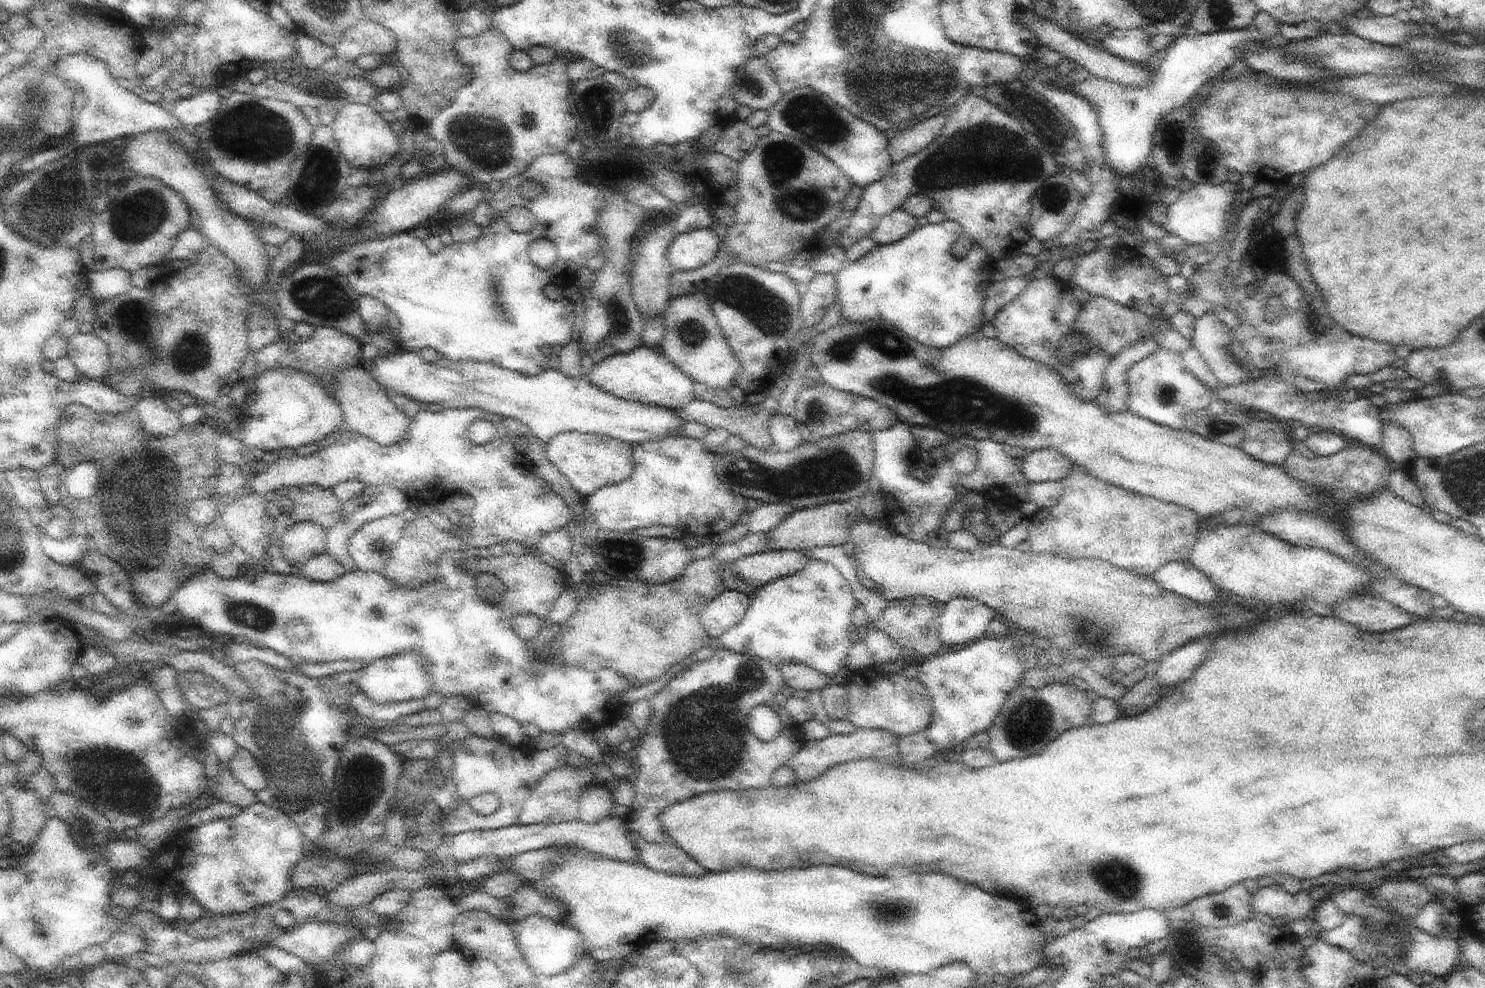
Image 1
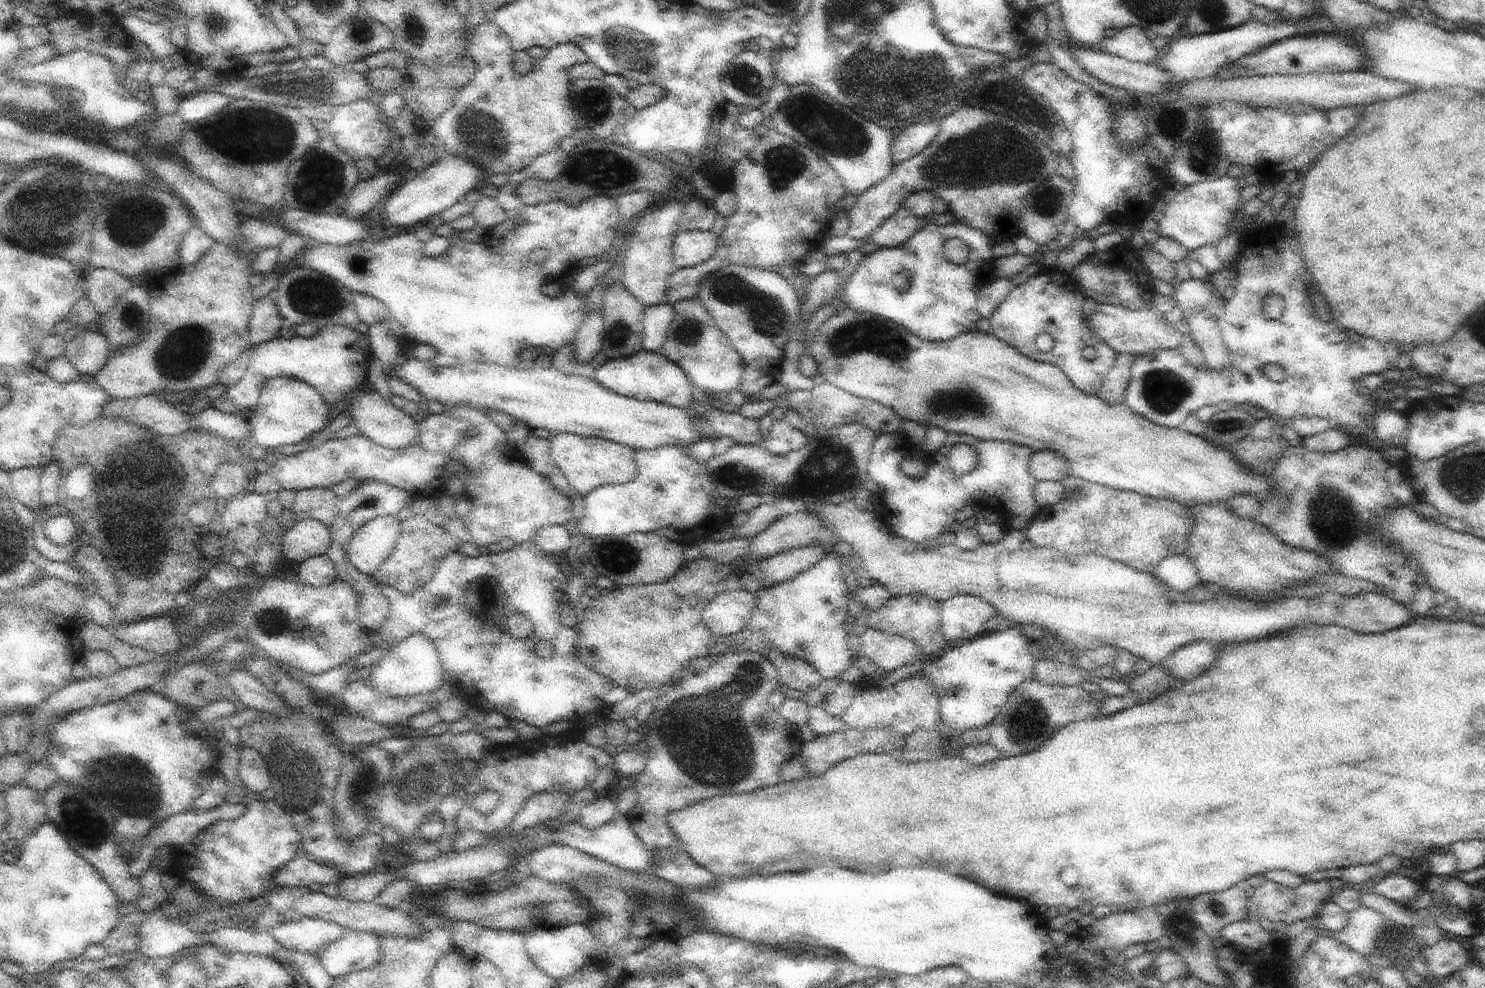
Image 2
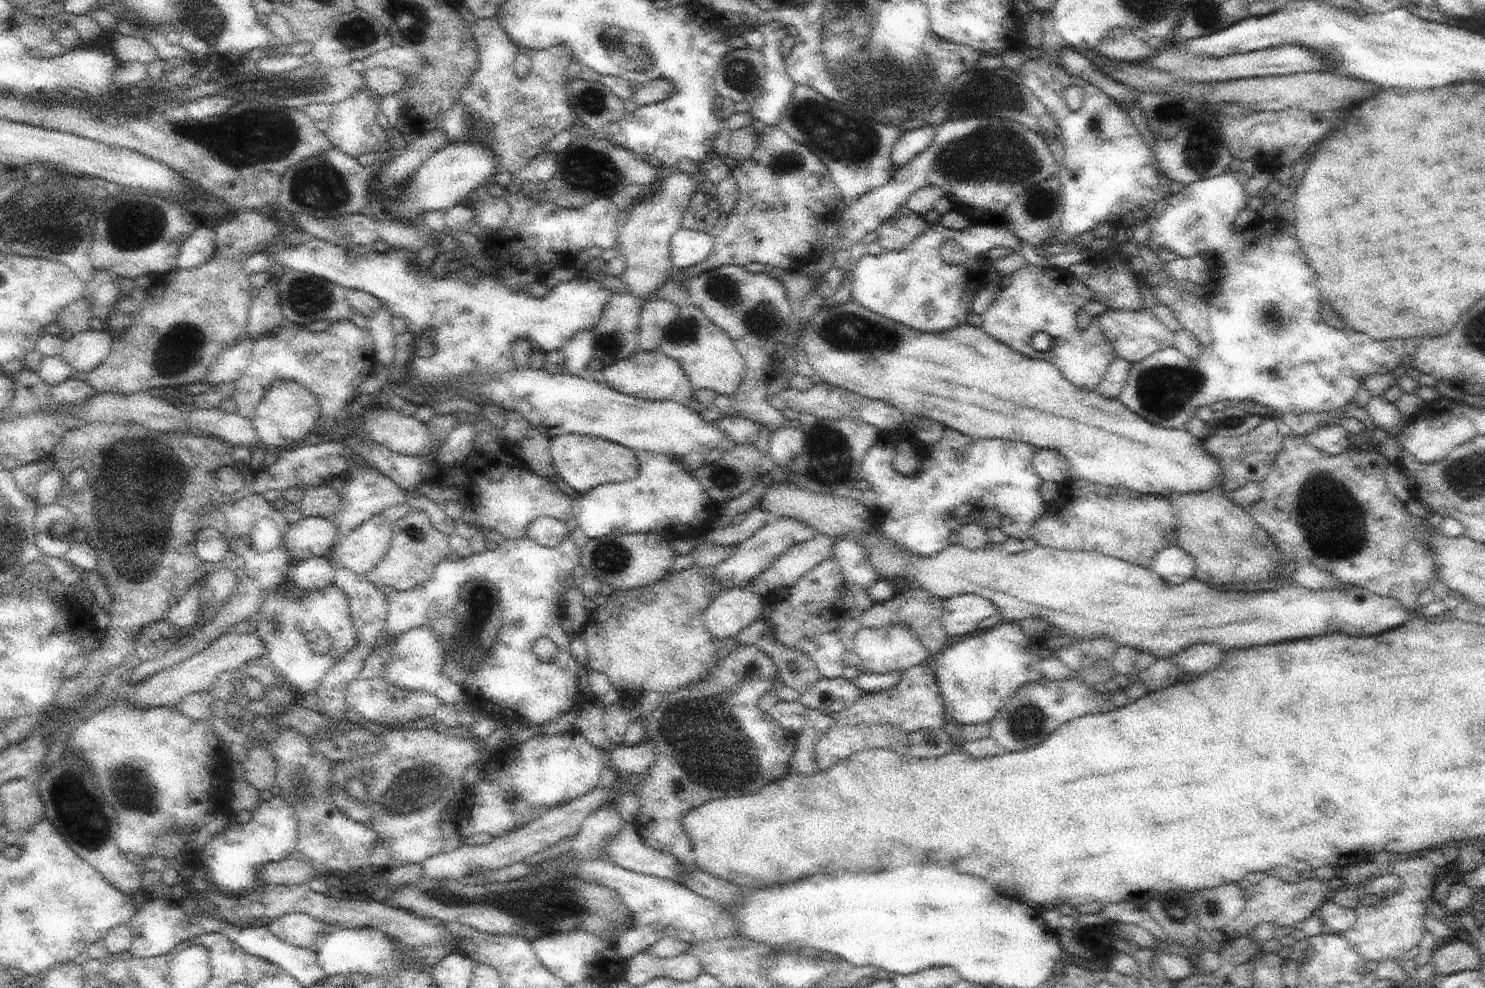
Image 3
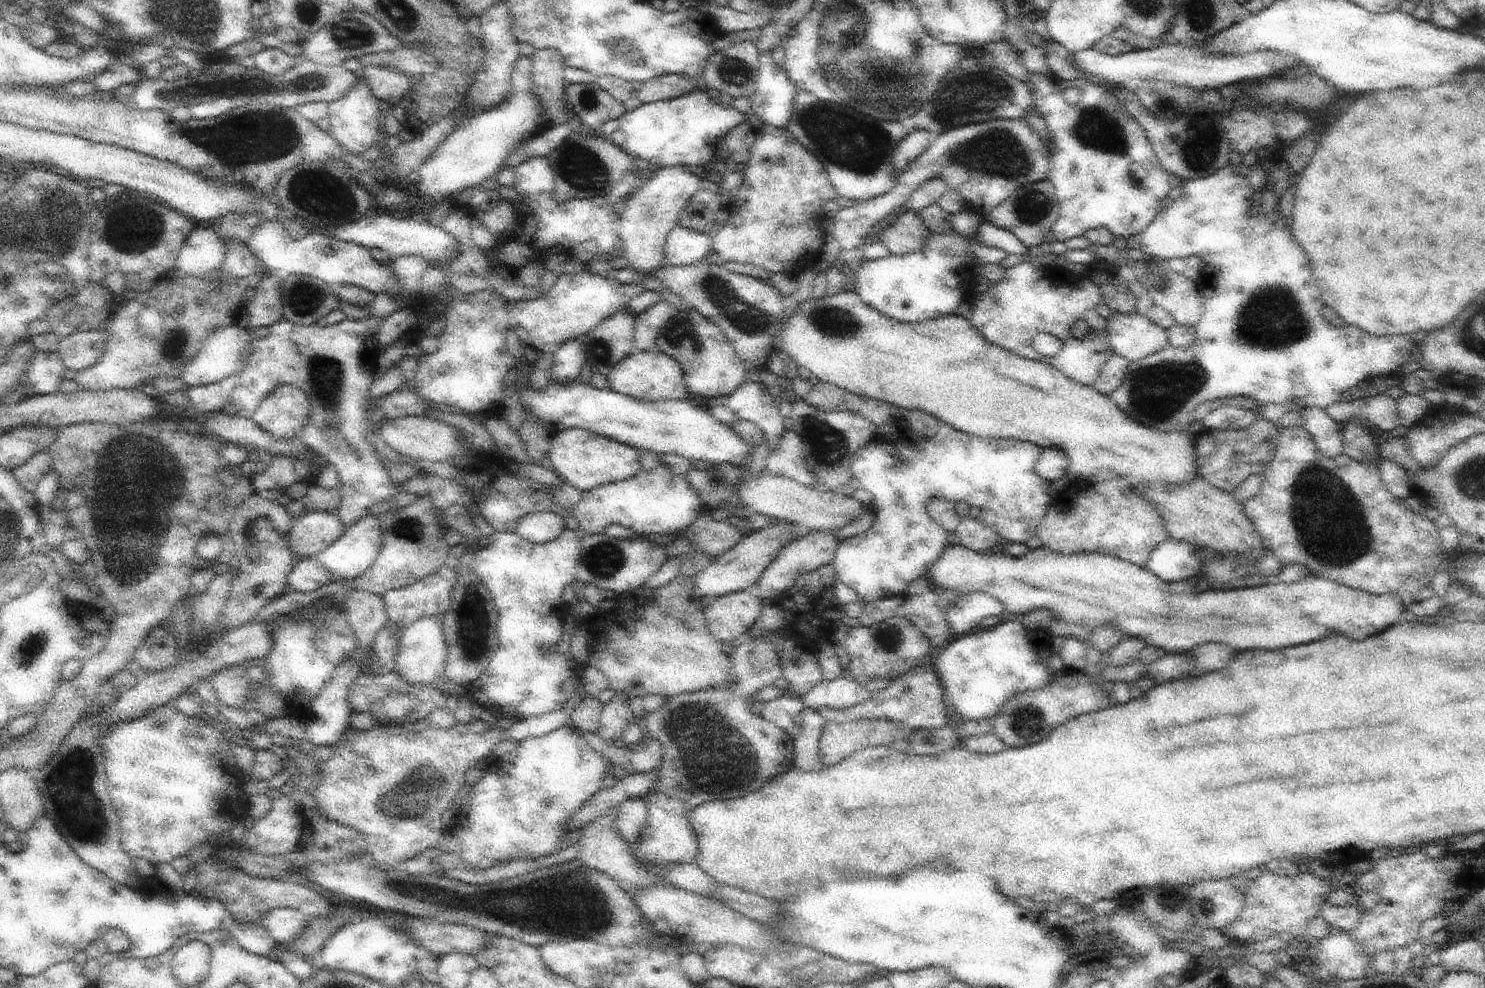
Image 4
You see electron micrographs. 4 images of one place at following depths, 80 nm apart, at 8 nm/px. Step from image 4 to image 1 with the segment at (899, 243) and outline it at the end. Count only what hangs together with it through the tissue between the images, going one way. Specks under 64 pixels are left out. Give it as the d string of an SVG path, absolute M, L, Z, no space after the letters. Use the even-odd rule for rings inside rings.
M900 207L880 219L871 238L877 245L889 245L906 238L916 227L915 216Z

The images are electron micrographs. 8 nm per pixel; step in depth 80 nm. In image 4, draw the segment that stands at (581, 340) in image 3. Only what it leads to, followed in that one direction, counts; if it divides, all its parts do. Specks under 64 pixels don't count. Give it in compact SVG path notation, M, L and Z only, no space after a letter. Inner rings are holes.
M581 339L566 342L554 354L552 376L554 382L576 382L586 364L586 350L582 348Z

